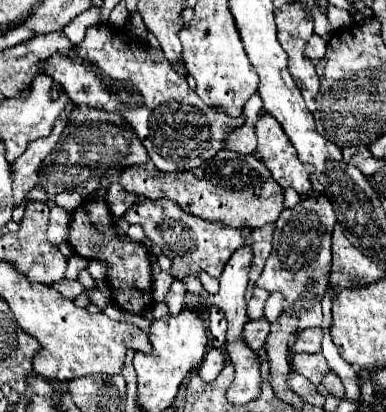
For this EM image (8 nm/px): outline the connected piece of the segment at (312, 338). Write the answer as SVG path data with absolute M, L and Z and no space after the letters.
M314 327L314 329L302 331L300 337L296 339L292 351L296 351L296 353L300 353L300 351L320 353L322 351L322 327Z

